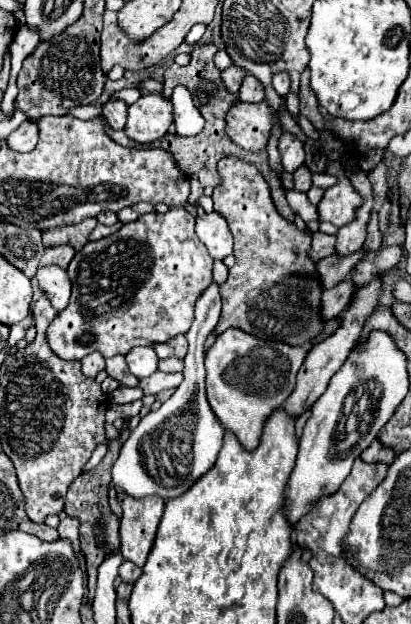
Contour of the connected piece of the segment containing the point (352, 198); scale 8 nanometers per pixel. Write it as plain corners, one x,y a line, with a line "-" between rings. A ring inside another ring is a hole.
328,160
326,173
336,176
338,183
335,187
325,189
317,205
319,221
331,221
333,225
341,227
355,217
355,209
361,205
361,195
353,189
351,181
345,175
345,166
340,160

